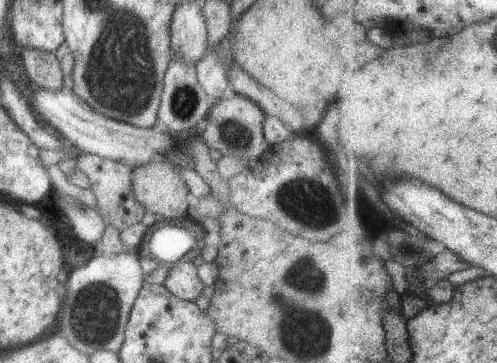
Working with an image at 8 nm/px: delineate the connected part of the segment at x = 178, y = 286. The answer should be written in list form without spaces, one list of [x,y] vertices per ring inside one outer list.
[[[185,260],[184,263],[175,261],[169,265],[162,286],[171,295],[192,302],[192,299],[200,296],[199,293],[204,288],[197,279],[196,269],[192,261]]]

